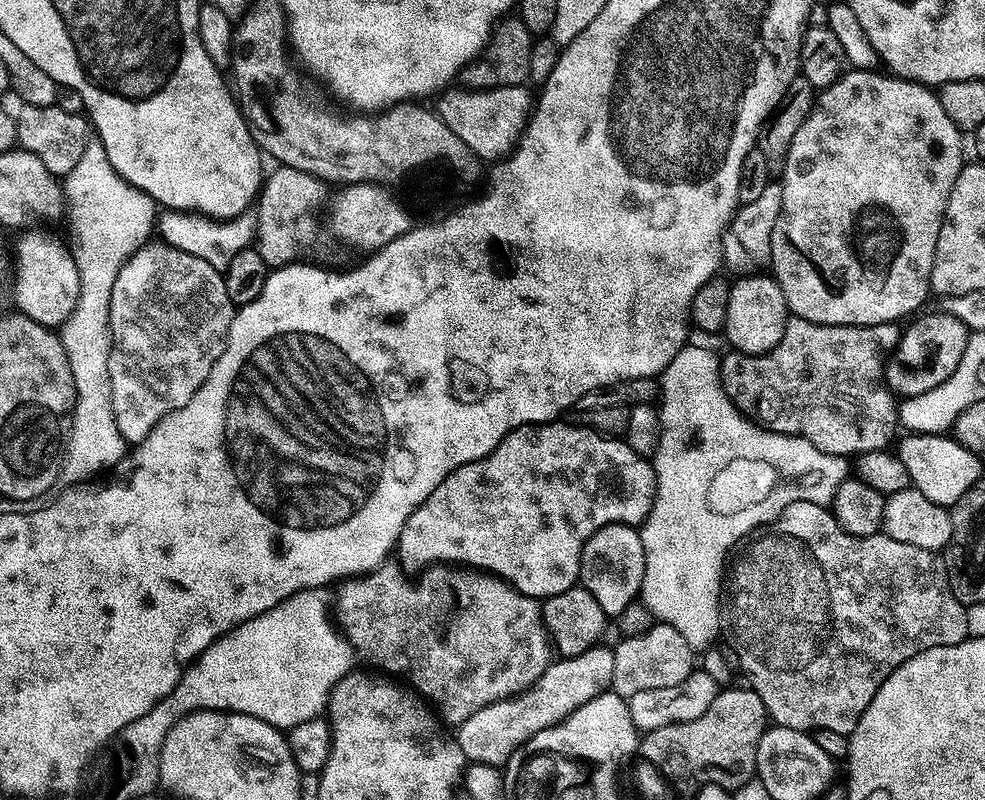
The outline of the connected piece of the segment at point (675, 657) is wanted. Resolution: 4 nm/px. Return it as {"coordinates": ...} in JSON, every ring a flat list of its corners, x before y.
{"coordinates":[[653,623,650,630,623,637,619,642,621,644,614,648,611,691,625,698,639,694,641,690,663,690,666,686,678,686,678,682,686,682,688,675,694,671,693,648,669,624]]}

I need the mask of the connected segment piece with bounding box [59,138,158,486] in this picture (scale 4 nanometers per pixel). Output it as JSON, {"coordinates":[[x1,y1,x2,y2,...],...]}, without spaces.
{"coordinates":[[96,138,89,139,82,158,78,158,78,166,74,166,62,187,66,195,66,214,72,218,72,230,80,243,80,249,74,252,80,293,59,337,70,362,70,374,74,374,74,381,79,385,79,412,70,462,61,465,59,483,75,486,99,477,96,475,103,468,115,468,126,455,126,442,114,422,110,394,110,294,120,267,149,241,148,235,153,235,157,227,158,205,118,175]]}

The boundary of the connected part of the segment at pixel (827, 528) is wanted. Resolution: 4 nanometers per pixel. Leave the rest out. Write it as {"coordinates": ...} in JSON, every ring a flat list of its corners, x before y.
{"coordinates":[[794,502,786,506,786,510,782,510,777,520,772,521,759,534,745,539,739,545,735,556,726,576,726,595,722,600,722,632,726,637,726,643,738,654,741,663,740,672,752,679,749,680,750,687,758,694,758,698,762,698,768,711,769,721,773,725,790,727,792,730,811,734,822,730,835,730,837,734,848,736,854,730,854,726,858,726,858,718,866,714,866,706,870,706,882,682,886,682,886,678,890,678,890,674,894,674,894,670,898,670,902,662,914,658,914,654,922,650,931,650,934,646,963,645,969,639,965,605,960,604,958,598,954,598,948,585,945,561,937,553,922,550,918,546,910,546,907,542,898,542,883,534,875,536,850,534,842,530,836,517,823,504]]}

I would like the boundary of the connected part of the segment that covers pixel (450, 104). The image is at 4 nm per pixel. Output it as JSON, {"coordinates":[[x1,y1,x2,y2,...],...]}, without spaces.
{"coordinates":[[515,84,501,88,477,88,448,86,435,97,434,111,437,116,474,150,481,161,496,162,505,157,519,139,530,115,533,97,528,97,527,87]]}

